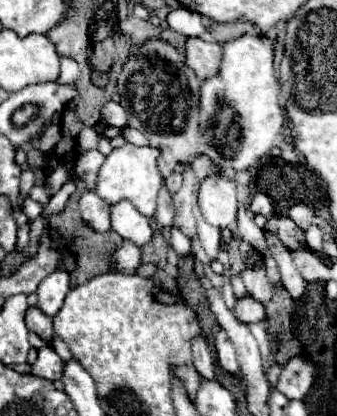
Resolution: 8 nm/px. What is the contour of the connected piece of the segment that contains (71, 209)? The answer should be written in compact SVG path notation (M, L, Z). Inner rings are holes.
M73 171L69 173L69 179L73 179L73 181L77 183L77 189L75 189L75 193L69 197L65 209L49 219L49 225L63 235L63 239L65 239L65 243L67 243L67 249L69 249L71 253L75 253L75 257L77 257L77 269L70 272L70 285L71 288L75 288L89 279L97 277L97 275L115 271L115 263L113 259L111 259L111 256L113 252L121 246L122 238L112 229L104 233L98 233L93 231L93 229L89 229L89 227L83 223L83 219L81 219L81 215L79 215L79 205L77 205L77 203L79 203L79 197L85 193L85 183L79 181Z

